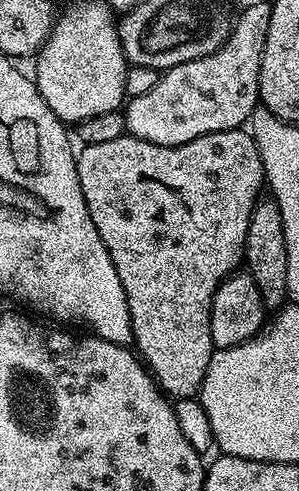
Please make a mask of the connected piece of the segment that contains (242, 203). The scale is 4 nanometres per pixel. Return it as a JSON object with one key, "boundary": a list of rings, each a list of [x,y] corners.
{"boundary":[[[245,129],[221,130],[215,134],[205,134],[191,142],[179,146],[157,146],[139,138],[123,136],[116,140],[108,140],[104,144],[82,146],[76,154],[80,188],[84,192],[84,200],[88,204],[88,212],[92,216],[92,224],[96,224],[96,232],[100,240],[104,240],[104,248],[108,248],[108,256],[112,256],[112,264],[116,268],[116,276],[120,276],[120,284],[124,288],[126,303],[130,309],[130,332],[137,353],[144,359],[153,379],[171,399],[190,398],[202,389],[202,381],[210,363],[210,355],[216,347],[210,335],[210,309],[218,285],[225,278],[235,273],[234,266],[243,261],[244,247],[248,224],[255,206],[260,201],[258,193],[264,190],[264,175],[260,152],[253,138]]]}

